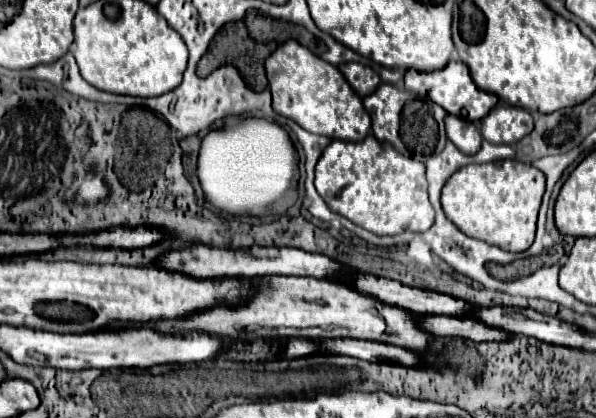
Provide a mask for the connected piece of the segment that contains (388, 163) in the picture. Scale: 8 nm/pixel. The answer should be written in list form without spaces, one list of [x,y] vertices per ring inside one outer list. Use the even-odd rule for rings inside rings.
[[[372,134],[360,142],[332,140],[316,164],[316,190],[330,210],[378,236],[394,236],[406,230],[426,232],[434,222],[426,188],[424,164],[398,154]]]

